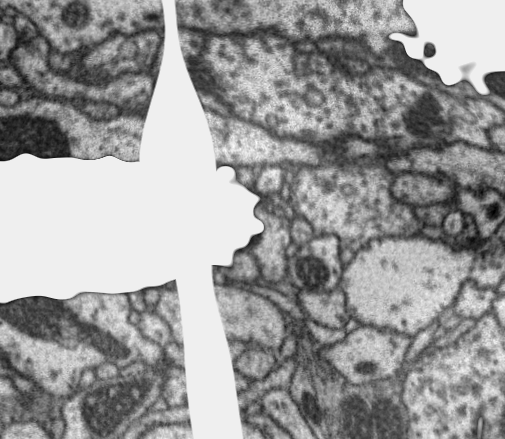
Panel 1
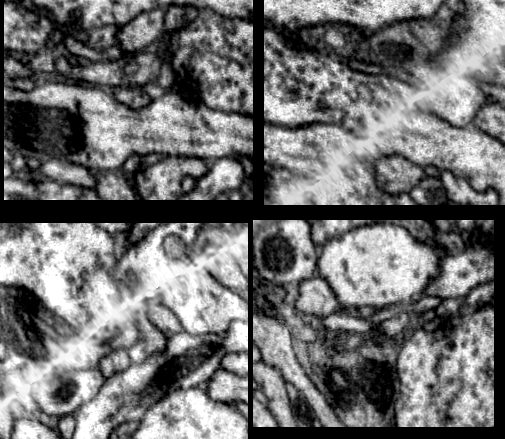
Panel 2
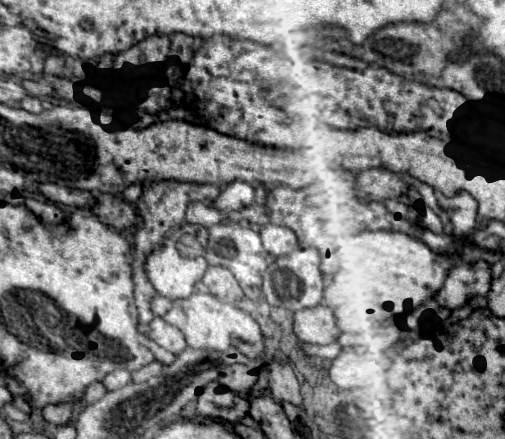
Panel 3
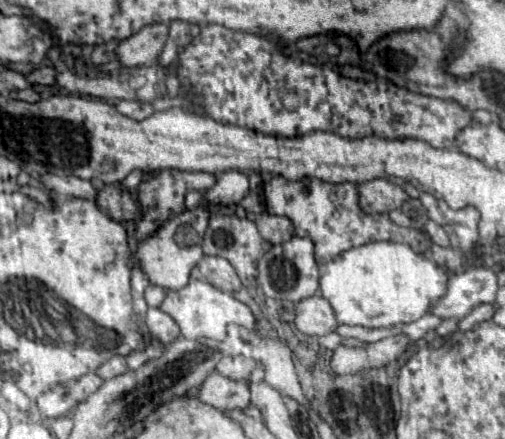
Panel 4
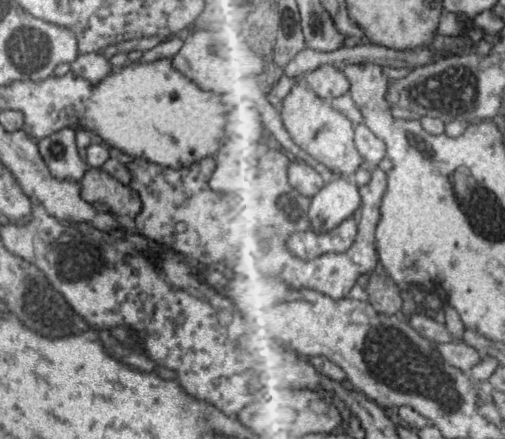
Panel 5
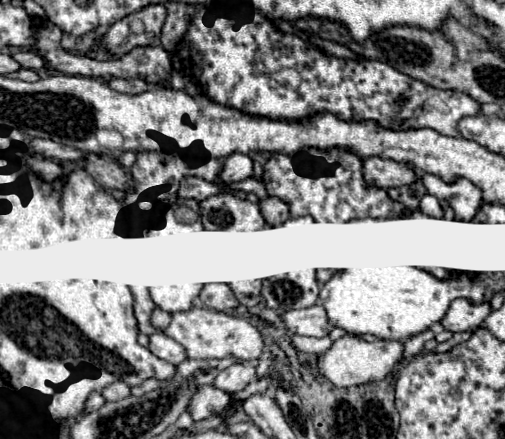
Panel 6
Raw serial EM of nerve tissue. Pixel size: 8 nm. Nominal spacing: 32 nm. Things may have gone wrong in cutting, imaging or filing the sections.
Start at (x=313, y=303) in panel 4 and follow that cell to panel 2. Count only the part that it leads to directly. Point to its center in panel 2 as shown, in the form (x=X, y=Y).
(x=316, y=298)

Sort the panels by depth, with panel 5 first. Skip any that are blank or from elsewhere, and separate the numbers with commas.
5, 1, 6, 3, 4, 2

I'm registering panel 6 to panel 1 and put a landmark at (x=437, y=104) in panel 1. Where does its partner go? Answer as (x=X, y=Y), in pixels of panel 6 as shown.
(x=417, y=95)

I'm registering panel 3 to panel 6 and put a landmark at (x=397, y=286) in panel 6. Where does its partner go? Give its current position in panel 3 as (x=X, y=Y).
(x=393, y=259)

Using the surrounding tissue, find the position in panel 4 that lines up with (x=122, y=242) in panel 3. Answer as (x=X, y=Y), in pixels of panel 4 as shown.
(x=119, y=231)

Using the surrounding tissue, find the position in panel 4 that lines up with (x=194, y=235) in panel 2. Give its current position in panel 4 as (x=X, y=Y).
(x=207, y=224)

